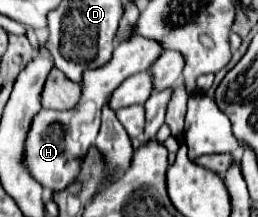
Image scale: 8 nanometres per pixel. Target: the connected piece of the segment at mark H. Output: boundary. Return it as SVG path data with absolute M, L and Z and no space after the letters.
M131 37L129 41L119 41L115 45L113 57L109 63L87 69L81 81L81 101L71 111L39 111L33 119L27 143L25 143L25 165L33 173L33 177L47 187L49 191L65 189L75 175L79 173L79 165L89 145L93 145L99 133L99 117L101 109L111 97L111 93L131 75L147 71L153 61L159 57L161 45L157 41L149 41L145 37Z

